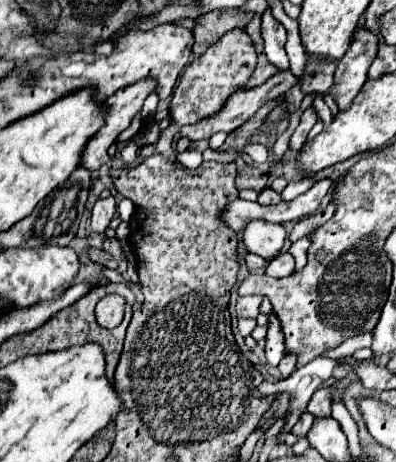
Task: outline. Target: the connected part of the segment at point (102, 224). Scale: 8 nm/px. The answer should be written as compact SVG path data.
M113 197L97 199L93 205L93 211L91 211L91 229L97 233L103 233L109 227L109 223L115 215L115 209L117 209L117 203Z

